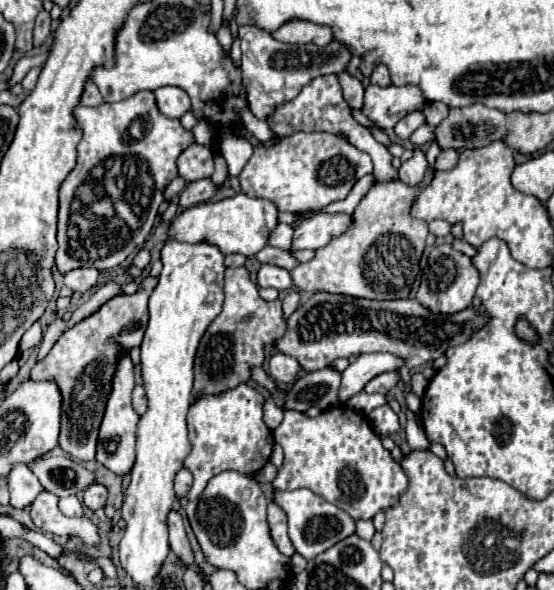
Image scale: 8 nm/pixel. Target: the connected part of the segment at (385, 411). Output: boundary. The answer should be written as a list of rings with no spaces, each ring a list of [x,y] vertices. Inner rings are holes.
[[[381,405],[381,407],[373,409],[367,415],[367,419],[369,419],[371,427],[375,429],[375,433],[381,437],[387,437],[399,429],[399,417],[389,405]]]

